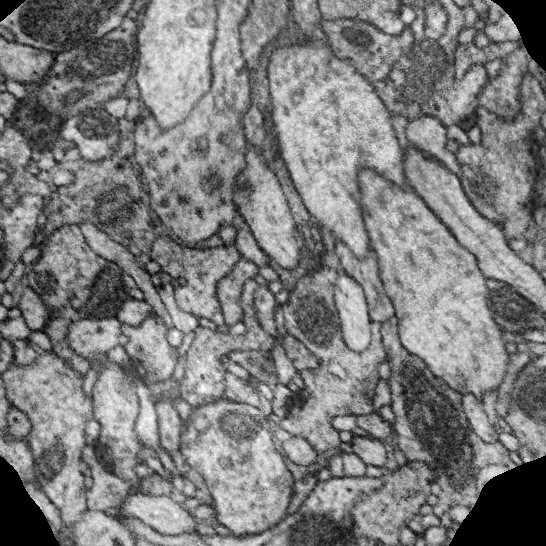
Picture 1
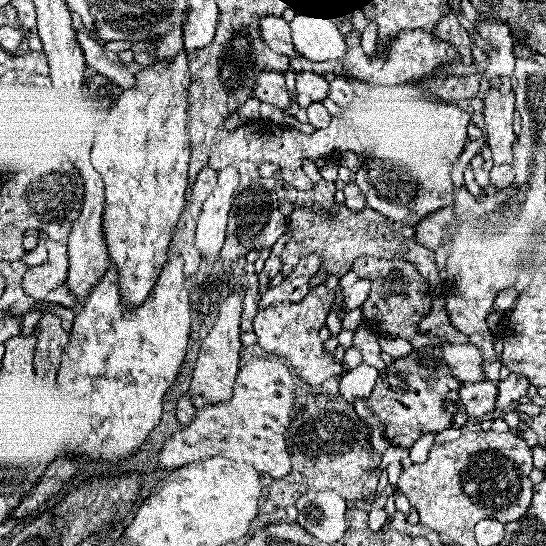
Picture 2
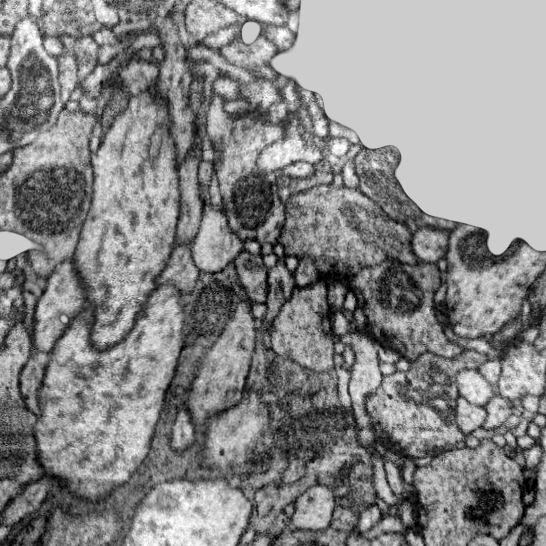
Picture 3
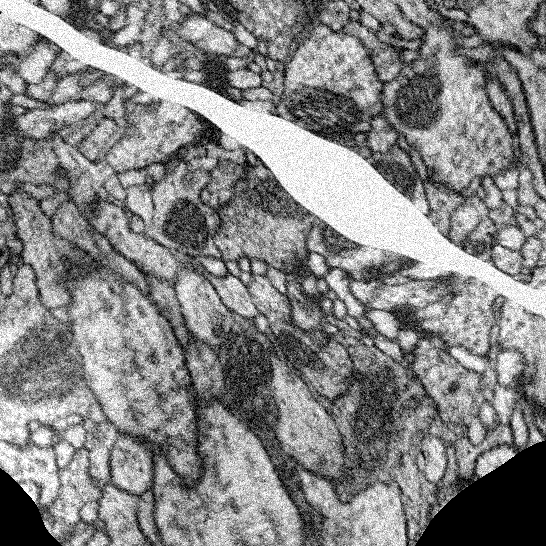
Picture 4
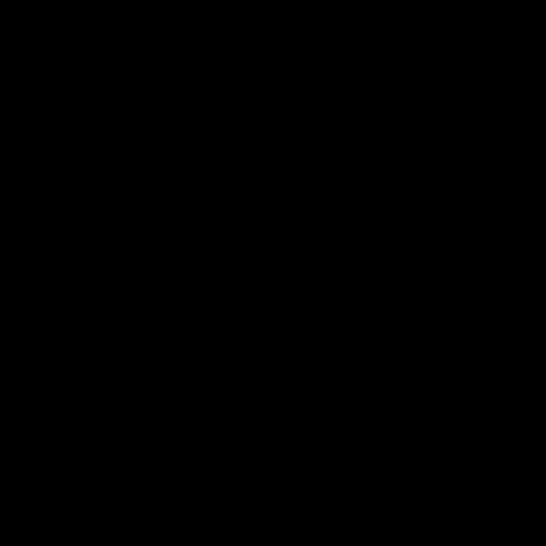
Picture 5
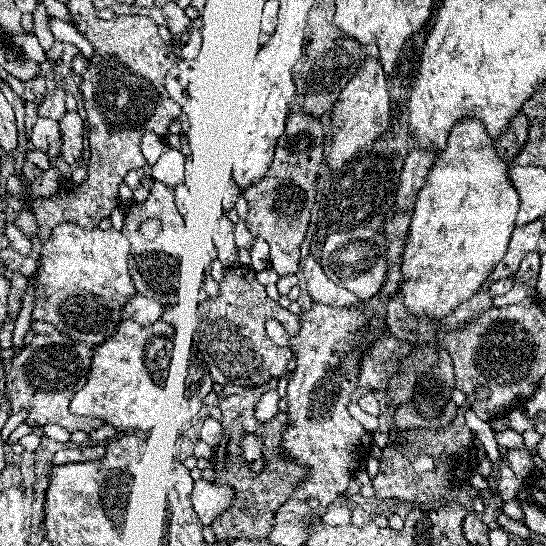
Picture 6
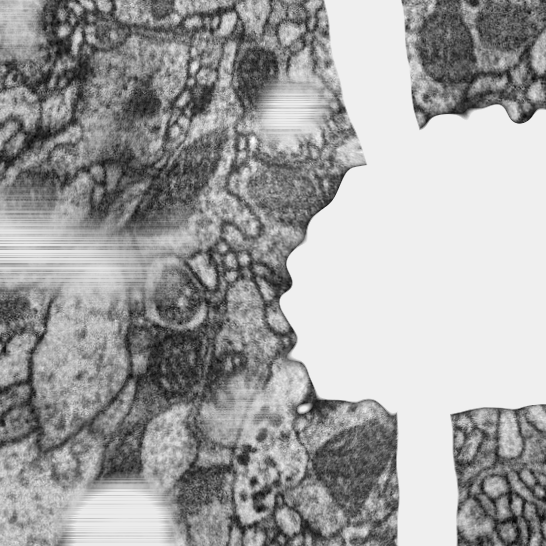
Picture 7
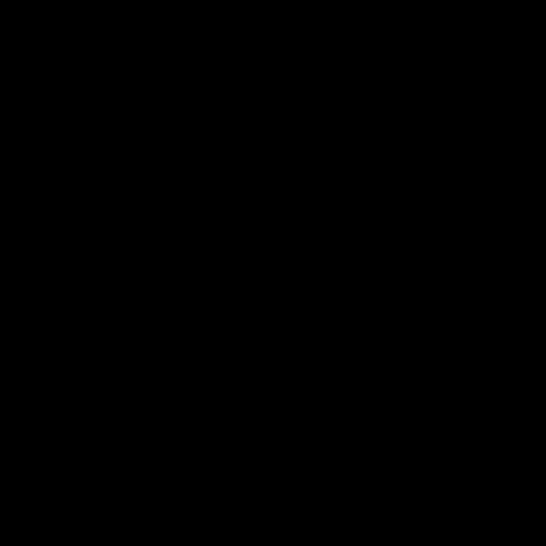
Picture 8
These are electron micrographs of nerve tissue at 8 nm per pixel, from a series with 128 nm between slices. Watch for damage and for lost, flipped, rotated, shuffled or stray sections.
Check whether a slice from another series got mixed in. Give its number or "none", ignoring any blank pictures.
none

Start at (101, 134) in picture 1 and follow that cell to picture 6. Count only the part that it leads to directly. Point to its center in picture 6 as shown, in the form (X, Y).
(266, 21)

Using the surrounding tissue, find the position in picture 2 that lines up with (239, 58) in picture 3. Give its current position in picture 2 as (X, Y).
(236, 78)

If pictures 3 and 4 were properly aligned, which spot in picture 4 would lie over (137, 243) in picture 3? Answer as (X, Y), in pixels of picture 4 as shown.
(139, 341)

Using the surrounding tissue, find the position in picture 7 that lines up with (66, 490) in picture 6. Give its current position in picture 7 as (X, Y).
(497, 42)

